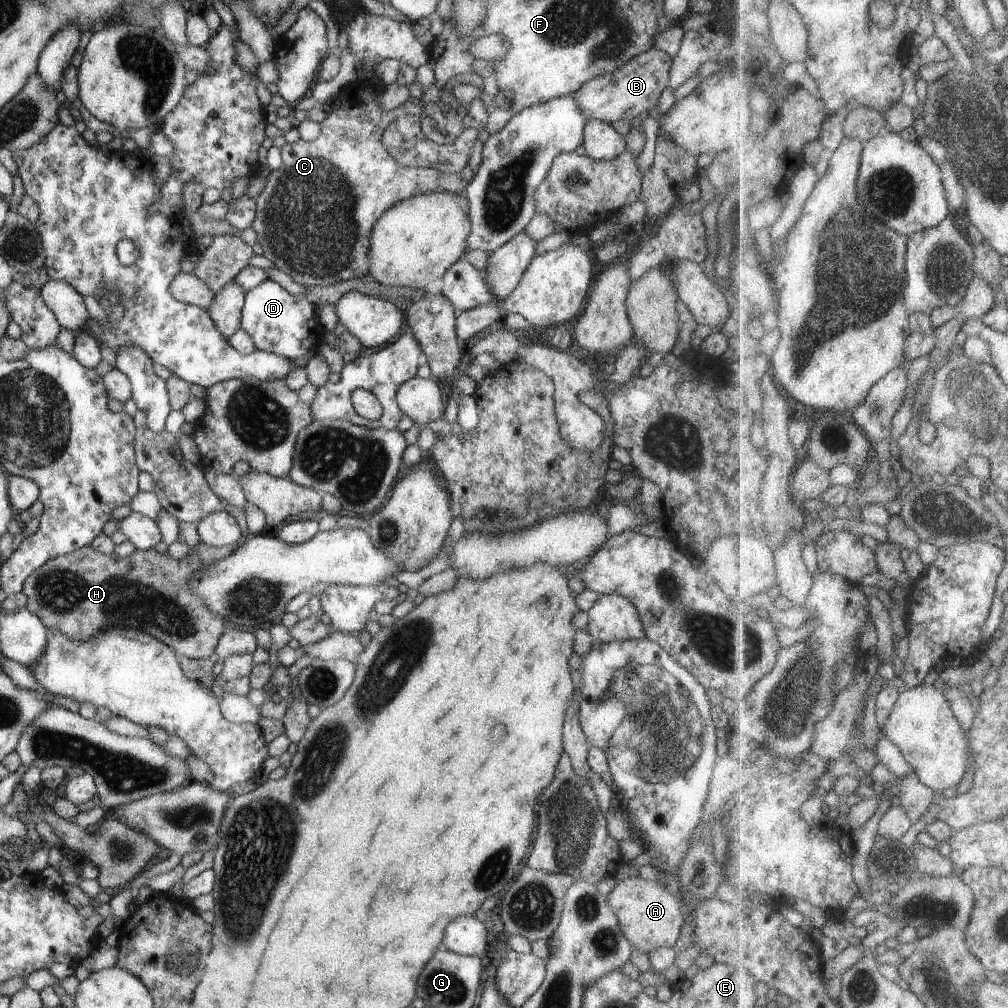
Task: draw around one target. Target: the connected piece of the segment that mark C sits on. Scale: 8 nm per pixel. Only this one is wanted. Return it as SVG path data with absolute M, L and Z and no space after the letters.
M357 80L349 83L343 90L345 105L324 118L320 126L320 136L314 142L300 139L294 144L282 146L280 150L283 164L278 170L271 170L266 186L256 198L257 216L251 228L258 235L258 243L264 249L263 255L274 262L276 268L288 274L291 280L304 287L328 287L365 277L368 272L368 244L372 226L388 208L410 196L432 192L462 194L471 184L482 162L483 144L477 140L462 172L447 174L434 168L398 164L398 160L384 148L384 132L394 120L406 114L422 114L424 103L421 99L410 97L403 106L385 112L379 106L382 89L382 85L371 88Z

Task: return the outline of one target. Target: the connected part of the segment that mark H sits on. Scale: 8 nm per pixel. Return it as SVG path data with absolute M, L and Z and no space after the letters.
M91 545L78 548L68 555L56 556L36 568L26 580L23 594L27 597L26 609L38 616L42 624L54 632L66 634L70 640L86 642L98 632L108 628L132 628L160 640L179 657L206 659L215 654L220 636L224 634L224 618L204 604L200 596L188 590L188 580L194 580L204 566L198 555L188 555L175 560L168 553L159 554L155 549L134 550L122 558L116 553L102 554Z

